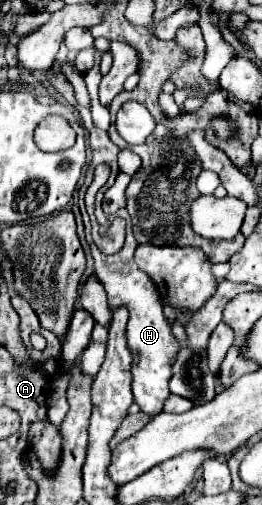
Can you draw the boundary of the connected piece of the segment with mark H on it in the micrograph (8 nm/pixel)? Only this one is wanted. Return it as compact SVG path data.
M84 214L84 224L86 224L86 238L88 238L92 258L96 264L96 278L102 282L108 294L110 308L114 310L116 306L124 304L130 310L126 336L128 336L128 346L134 356L134 362L132 362L134 402L140 406L144 414L152 418L164 410L164 402L170 396L170 390L168 390L170 364L174 364L174 356L178 356L178 340L174 338L170 324L166 322L162 314L162 302L160 302L158 288L154 286L150 276L146 276L146 272L142 272L134 262L134 248L138 246L138 242L134 240L132 232L126 232L126 242L118 254L106 256L96 248L96 244L90 238L90 222L86 214Z

